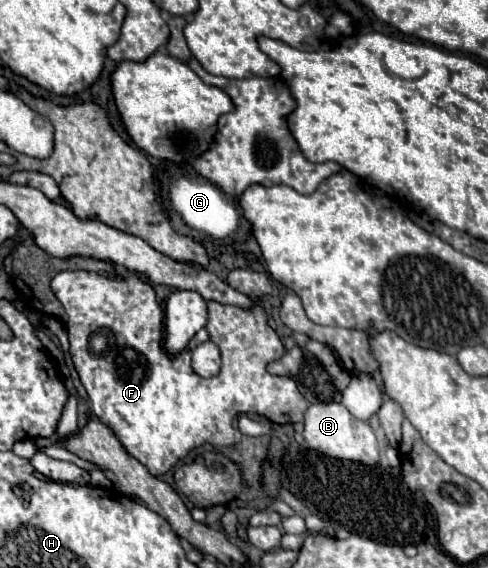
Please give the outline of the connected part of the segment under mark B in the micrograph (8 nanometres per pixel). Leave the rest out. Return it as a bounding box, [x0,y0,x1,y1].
[303,402,379,466]

